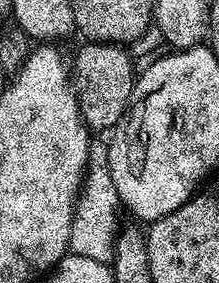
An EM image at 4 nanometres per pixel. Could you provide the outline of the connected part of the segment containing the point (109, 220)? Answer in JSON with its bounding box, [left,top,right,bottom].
[70,140,121,264]

